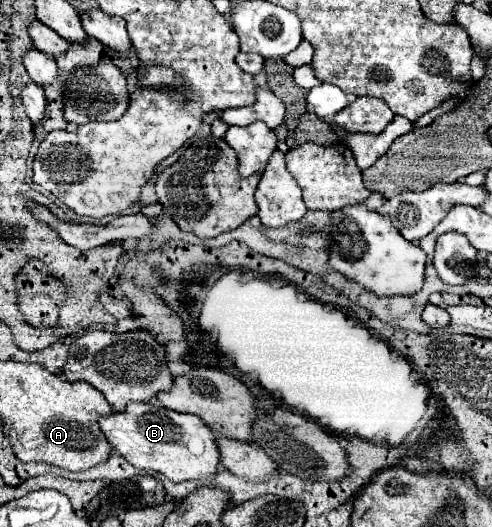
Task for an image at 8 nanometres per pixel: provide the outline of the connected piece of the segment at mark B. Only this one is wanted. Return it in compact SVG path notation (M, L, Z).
M156 399L150 403L128 403L124 413L112 413L98 423L110 445L128 463L140 469L158 471L170 481L206 479L214 477L220 469L220 449L210 425L196 415L164 409Z

